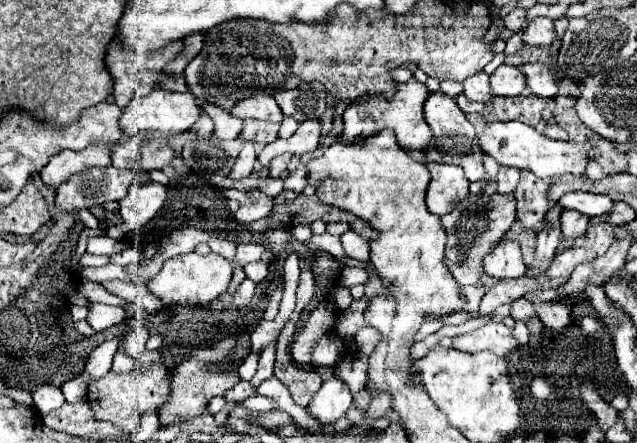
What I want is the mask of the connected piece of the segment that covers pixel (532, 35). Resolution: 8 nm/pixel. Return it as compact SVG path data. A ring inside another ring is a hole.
M534 18L522 32L522 42L530 46L550 46L554 42L554 22L550 18Z

